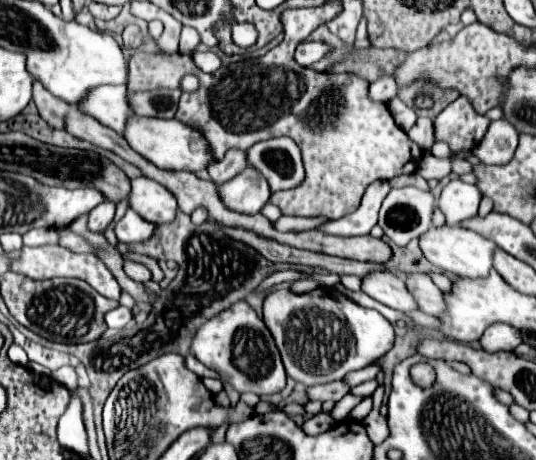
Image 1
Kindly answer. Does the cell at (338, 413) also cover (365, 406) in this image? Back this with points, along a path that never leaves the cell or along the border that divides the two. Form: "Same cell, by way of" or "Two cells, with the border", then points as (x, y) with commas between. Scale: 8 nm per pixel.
Two cells, with the border (348, 417), (348, 414), (350, 414), (350, 412), (360, 402), (362, 402), (362, 400), (365, 400), (365, 397)

